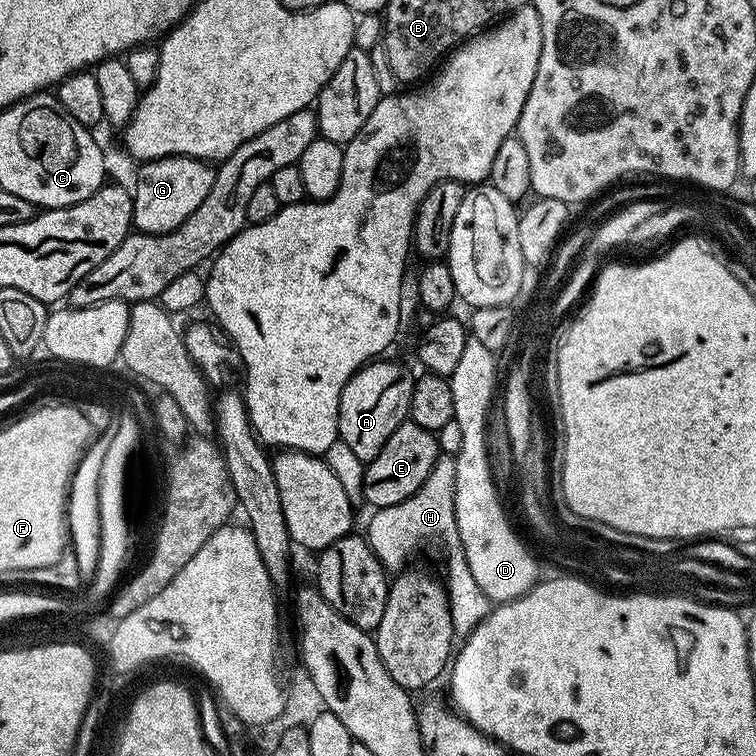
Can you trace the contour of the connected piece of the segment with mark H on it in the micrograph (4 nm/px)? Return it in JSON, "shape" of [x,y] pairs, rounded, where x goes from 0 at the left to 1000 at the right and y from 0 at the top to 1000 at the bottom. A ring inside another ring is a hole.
{"shape":[[[586,601],[578,603],[563,638],[558,638],[558,643],[549,653],[521,669],[499,672],[491,679],[484,713],[495,728],[500,743],[505,743],[509,754],[519,759],[528,758],[538,747],[534,745],[554,725],[566,725],[570,720],[599,720],[599,725],[593,730],[590,776],[598,813],[598,835],[604,843],[612,844],[624,837],[649,812],[653,799],[638,780],[638,775],[627,770],[627,759],[622,759],[614,726],[603,722],[608,718],[608,708],[603,700],[601,675],[602,631],[603,604]]]}

